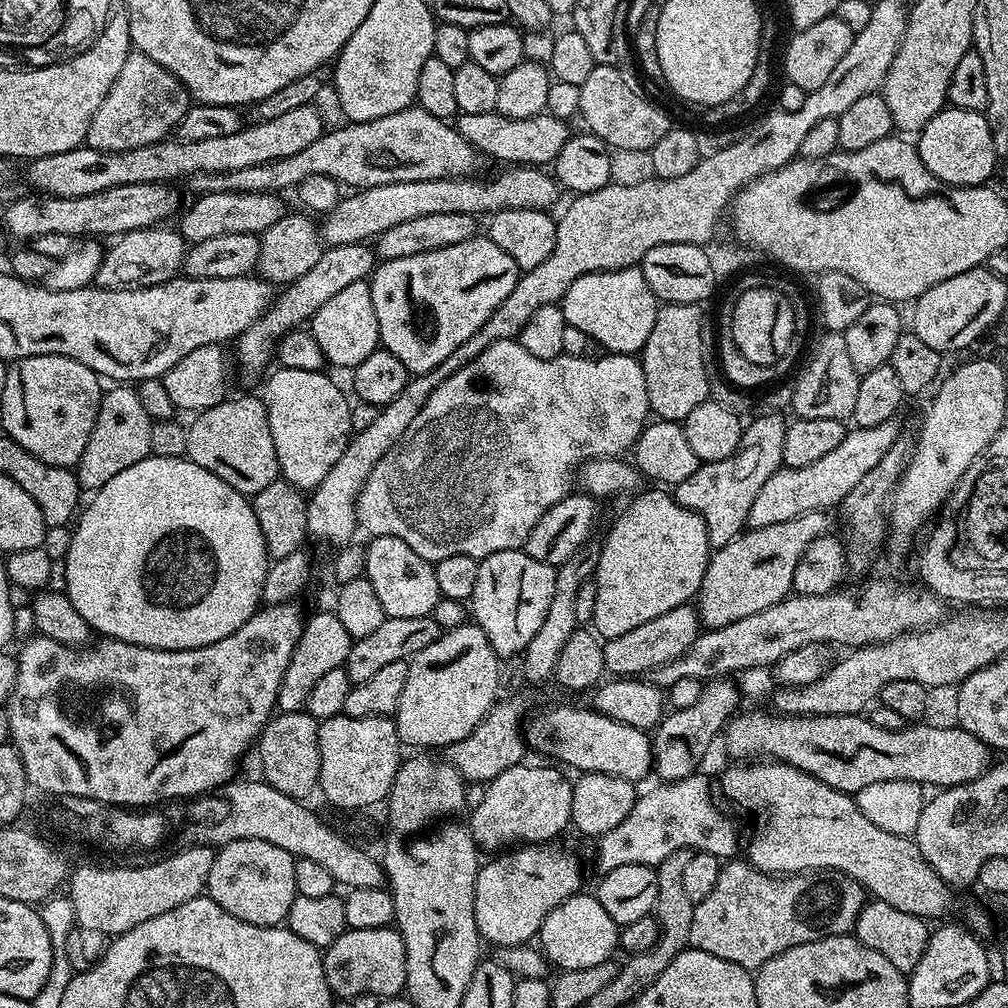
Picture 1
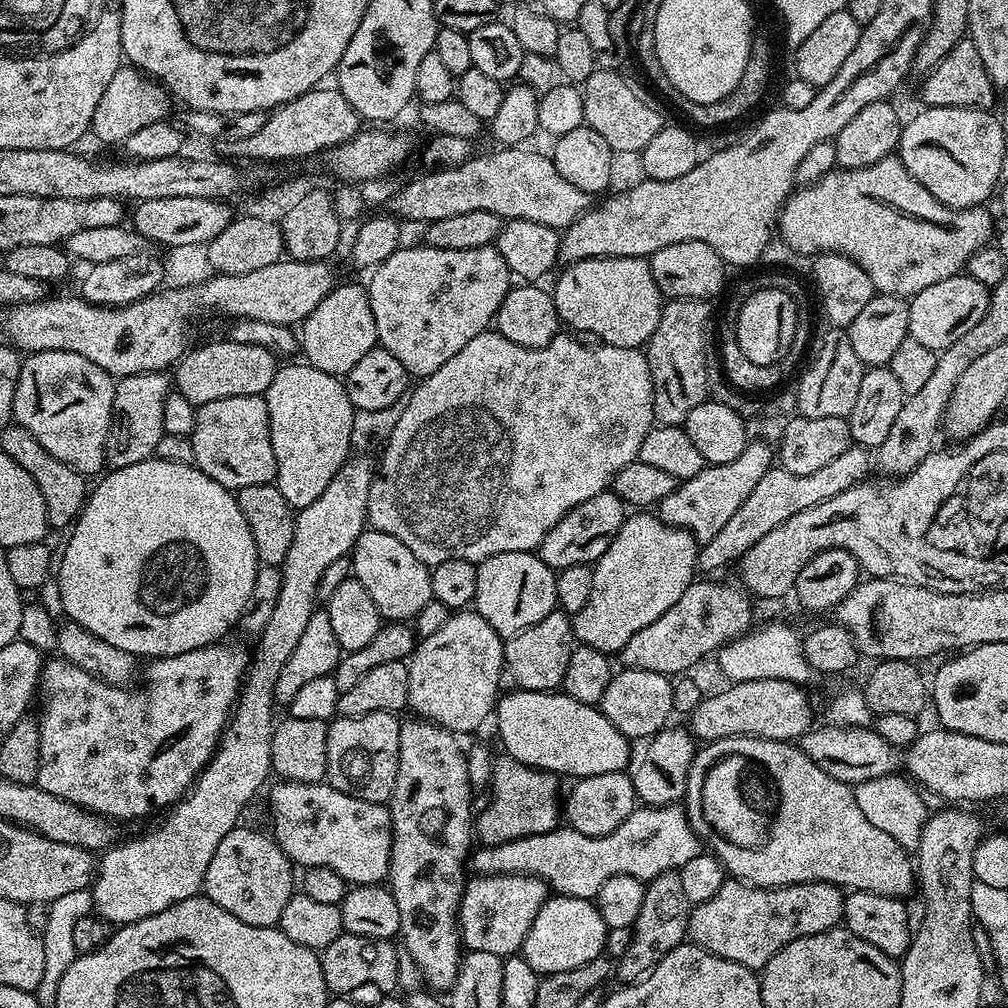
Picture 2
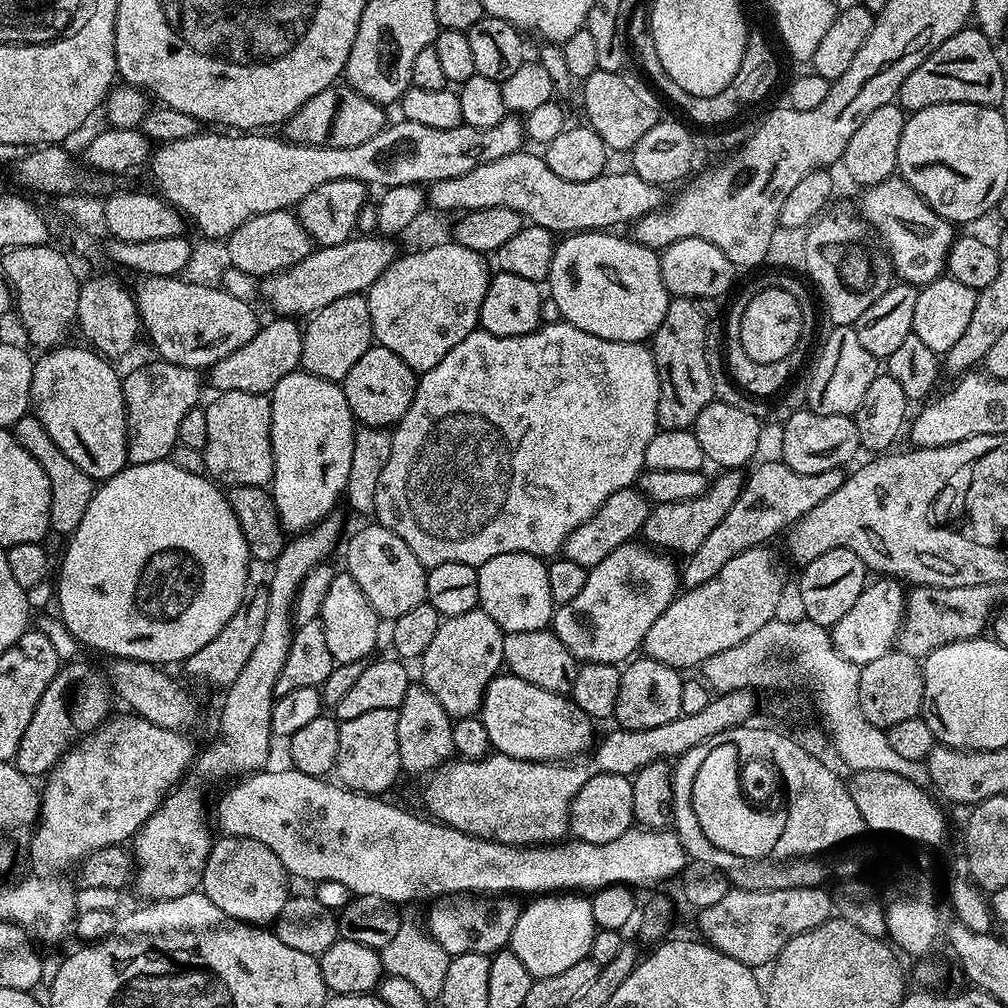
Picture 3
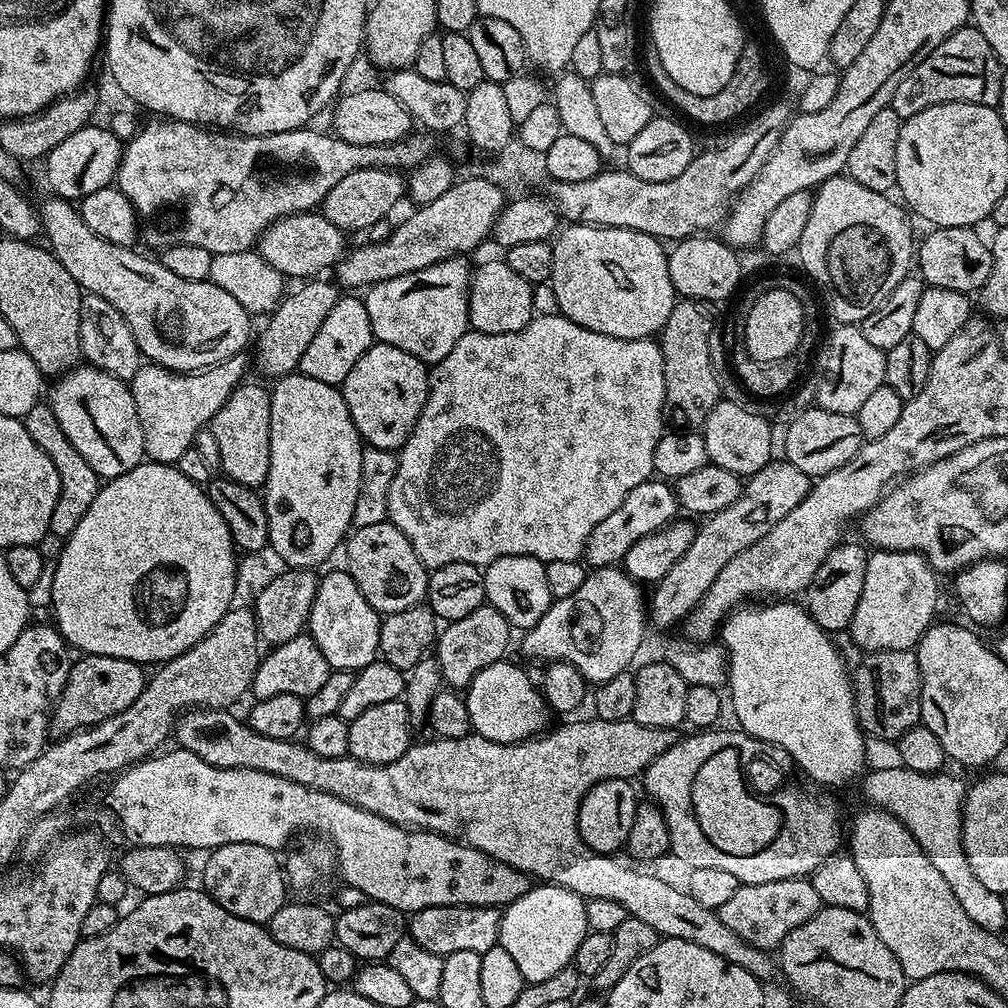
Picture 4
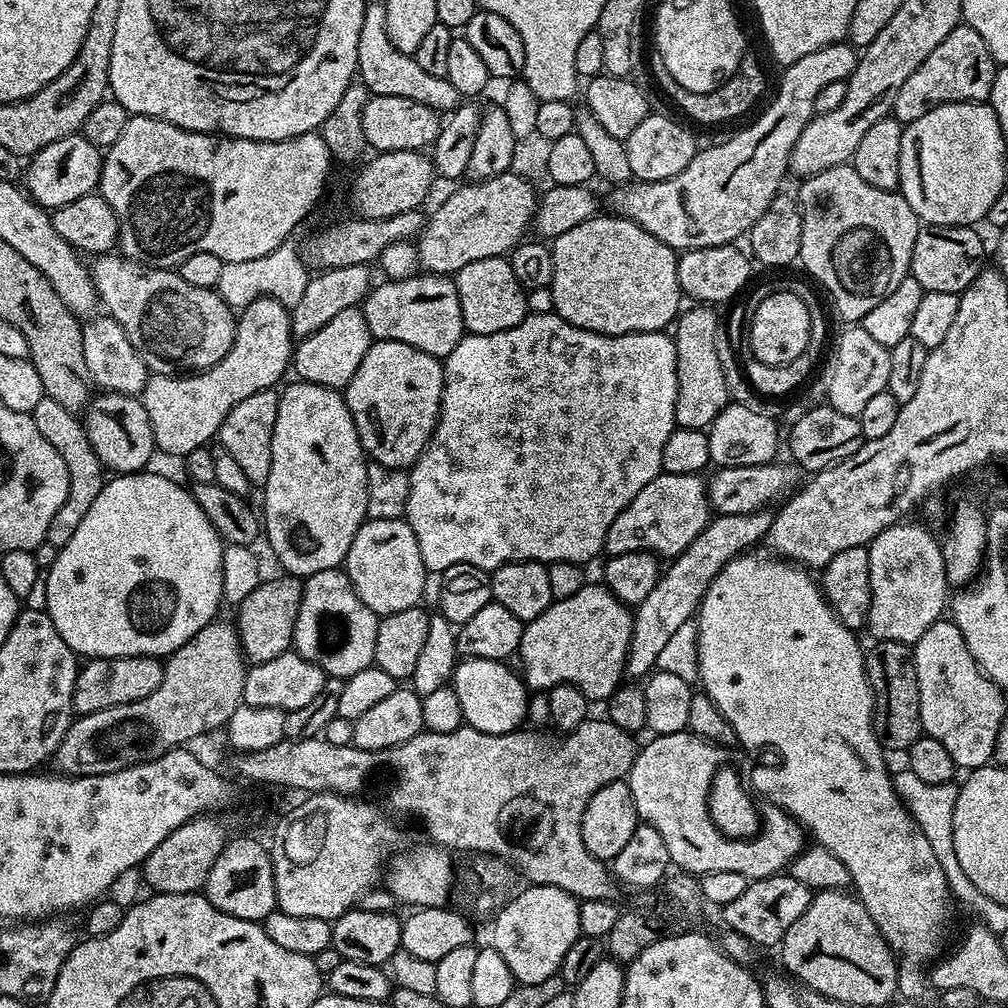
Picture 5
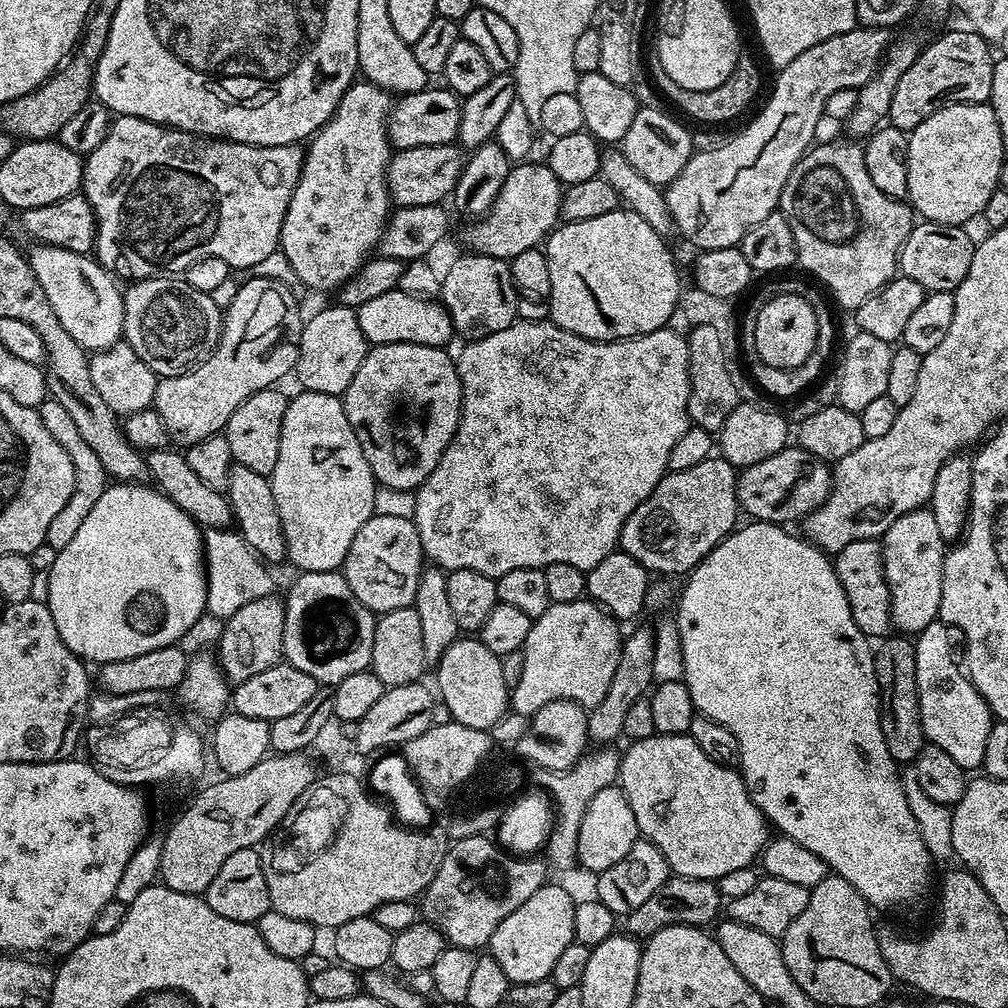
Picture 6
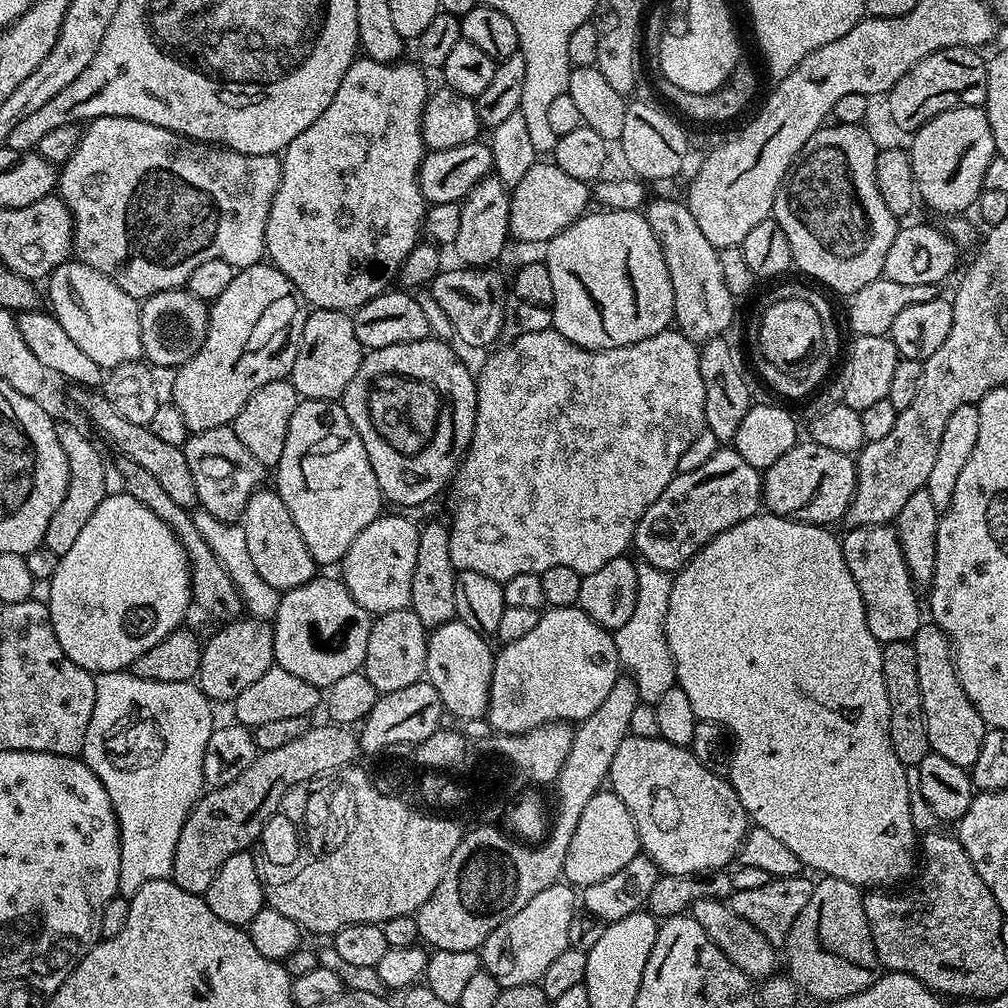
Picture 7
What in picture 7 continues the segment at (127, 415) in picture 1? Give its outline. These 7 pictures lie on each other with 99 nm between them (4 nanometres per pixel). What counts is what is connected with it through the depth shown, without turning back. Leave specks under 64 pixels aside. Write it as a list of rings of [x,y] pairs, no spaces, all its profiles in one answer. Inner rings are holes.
[[[261,262],[237,271],[230,286],[226,286],[226,290],[222,290],[222,294],[211,301],[208,309],[208,336],[202,346],[186,363],[175,369],[173,375],[176,377],[172,380],[170,402],[178,414],[182,414],[182,422],[186,422],[189,433],[231,425],[254,390],[262,390],[266,382],[283,380],[291,373],[309,311],[309,305],[304,303],[294,282],[290,282],[290,278],[286,278],[282,270],[272,267],[271,263]]]

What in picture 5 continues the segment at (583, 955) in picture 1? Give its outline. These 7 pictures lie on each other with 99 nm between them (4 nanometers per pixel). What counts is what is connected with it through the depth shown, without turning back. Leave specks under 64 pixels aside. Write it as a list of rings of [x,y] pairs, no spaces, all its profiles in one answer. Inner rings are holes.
[[[533,884],[525,889],[495,913],[490,947],[502,954],[517,984],[546,982],[546,978],[559,973],[566,950],[570,950],[581,935],[578,926],[580,905],[575,896],[558,886]]]

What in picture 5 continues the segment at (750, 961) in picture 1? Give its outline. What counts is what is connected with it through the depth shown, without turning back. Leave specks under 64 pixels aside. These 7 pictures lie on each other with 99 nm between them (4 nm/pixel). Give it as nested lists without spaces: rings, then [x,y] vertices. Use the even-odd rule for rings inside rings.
[[[787,874],[753,880],[746,886],[746,890],[742,890],[742,895],[736,901],[723,905],[723,927],[727,931],[742,934],[742,938],[746,938],[754,946],[760,947],[761,944],[762,947],[768,948],[771,944],[772,947],[779,945],[786,930],[790,930],[790,926],[794,926],[794,922],[802,918],[806,906],[810,906],[813,895],[812,889],[802,886],[798,878]]]

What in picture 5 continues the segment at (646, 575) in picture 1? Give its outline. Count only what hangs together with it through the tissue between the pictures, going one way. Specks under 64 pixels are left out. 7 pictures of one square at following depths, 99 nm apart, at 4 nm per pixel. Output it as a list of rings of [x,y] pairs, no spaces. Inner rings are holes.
[[[585,583],[578,594],[570,598],[553,600],[549,608],[538,618],[527,621],[522,634],[518,659],[524,663],[522,679],[529,689],[547,690],[559,684],[573,684],[589,701],[607,701],[608,697],[620,687],[625,675],[624,659],[628,656],[628,647],[632,637],[632,617],[629,605],[621,602],[603,583]]]

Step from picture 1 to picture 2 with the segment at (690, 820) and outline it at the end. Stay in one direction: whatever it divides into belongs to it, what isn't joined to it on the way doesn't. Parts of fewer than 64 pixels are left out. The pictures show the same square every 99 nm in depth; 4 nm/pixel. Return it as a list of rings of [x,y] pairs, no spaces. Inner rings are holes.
[[[680,804],[661,808],[637,806],[630,818],[626,818],[618,830],[610,830],[610,834],[587,836],[573,828],[559,826],[548,833],[477,847],[471,853],[470,868],[482,876],[537,876],[553,893],[592,900],[602,885],[618,874],[630,874],[630,878],[647,882],[658,878],[658,874],[679,870],[701,852],[702,842]]]

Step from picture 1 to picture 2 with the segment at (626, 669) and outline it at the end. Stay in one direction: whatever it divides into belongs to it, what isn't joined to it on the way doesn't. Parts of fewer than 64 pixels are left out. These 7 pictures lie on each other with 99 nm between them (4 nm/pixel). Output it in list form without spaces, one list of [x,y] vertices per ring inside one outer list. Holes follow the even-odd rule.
[[[720,578],[697,579],[686,594],[682,594],[666,614],[662,614],[662,618],[654,618],[650,626],[642,626],[642,630],[622,646],[618,654],[619,663],[625,668],[654,670],[654,674],[672,678],[692,670],[688,668],[708,655],[709,659],[728,641],[745,635],[752,620],[753,597],[739,583],[723,584],[716,579]]]

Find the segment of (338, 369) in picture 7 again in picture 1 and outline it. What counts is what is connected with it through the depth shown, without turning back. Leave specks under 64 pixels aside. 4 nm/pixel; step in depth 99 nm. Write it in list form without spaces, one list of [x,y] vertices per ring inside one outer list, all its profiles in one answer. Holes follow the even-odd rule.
[[[368,280],[350,282],[341,292],[329,298],[312,316],[310,331],[325,361],[336,368],[351,370],[381,347],[378,314],[374,314],[372,285]]]

